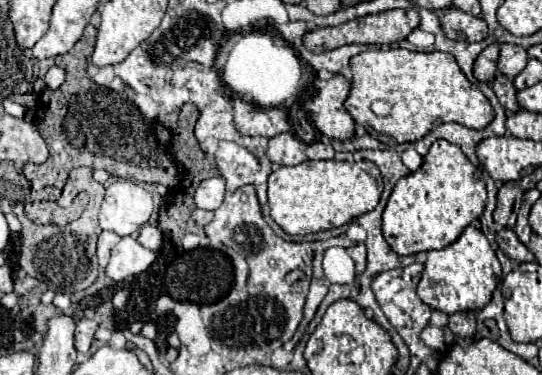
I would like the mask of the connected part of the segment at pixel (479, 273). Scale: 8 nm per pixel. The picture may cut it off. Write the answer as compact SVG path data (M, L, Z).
M468 225L448 247L428 251L422 279L418 283L418 297L432 309L440 309L448 315L456 311L478 311L490 301L494 289L498 287L500 273L500 261L496 259L488 239L480 229Z

